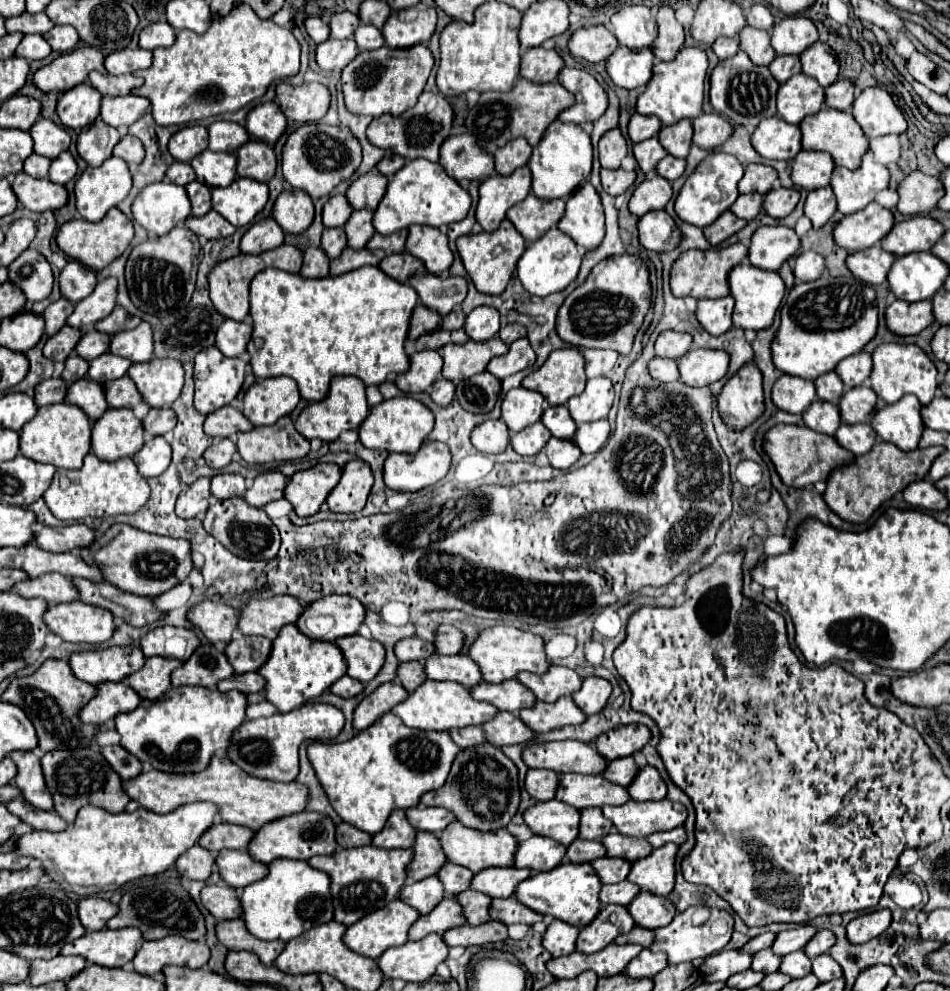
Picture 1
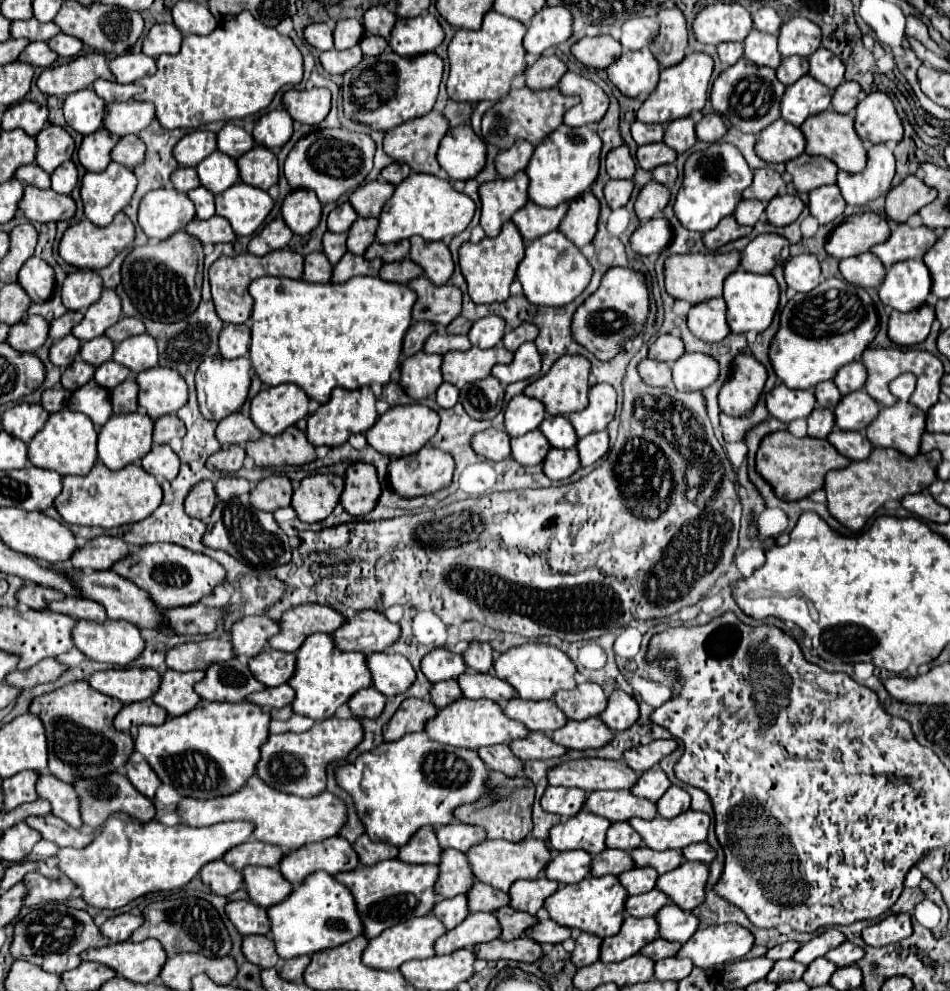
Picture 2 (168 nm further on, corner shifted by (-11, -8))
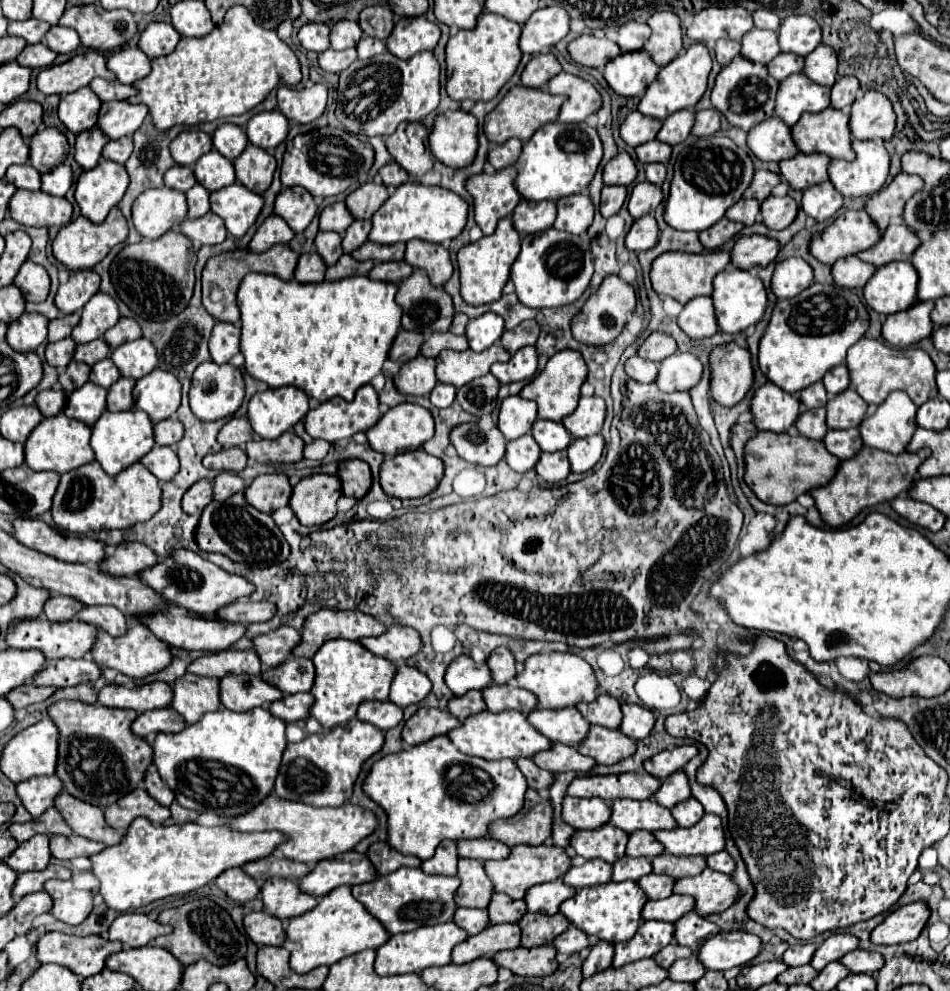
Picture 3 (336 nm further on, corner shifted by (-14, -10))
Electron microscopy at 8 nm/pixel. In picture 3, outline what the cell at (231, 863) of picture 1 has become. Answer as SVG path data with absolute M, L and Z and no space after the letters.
M267 880L261 888L261 896L265 910L281 920L291 920L303 912L311 912L317 904L317 898L305 894L295 880Z

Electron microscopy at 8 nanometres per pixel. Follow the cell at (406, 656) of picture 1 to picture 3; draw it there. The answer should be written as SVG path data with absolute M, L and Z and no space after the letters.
M463 654L449 664L445 682L455 696L463 696L469 690L485 690L493 684L493 678L487 664L477 664L471 656Z

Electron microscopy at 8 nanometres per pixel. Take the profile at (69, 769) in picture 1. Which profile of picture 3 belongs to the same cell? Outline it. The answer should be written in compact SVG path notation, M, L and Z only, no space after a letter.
M137 788L133 790L131 794L127 794L123 800L111 804L107 810L105 810L105 820L111 828L115 830L127 830L129 824L135 820L135 818L147 818L151 820L153 824L163 824L171 814L169 814L169 808L161 806L159 802L155 802L147 790L143 788Z

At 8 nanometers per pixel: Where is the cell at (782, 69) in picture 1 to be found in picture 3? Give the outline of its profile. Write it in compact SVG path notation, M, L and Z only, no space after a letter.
M781 52L779 56L775 56L775 60L771 60L771 64L767 66L767 70L771 72L771 76L775 80L781 82L787 76L803 70L803 58L797 56L797 54L785 54L785 52Z

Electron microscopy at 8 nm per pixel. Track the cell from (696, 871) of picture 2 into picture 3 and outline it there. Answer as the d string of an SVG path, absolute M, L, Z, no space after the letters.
M707 868L699 876L679 880L675 884L675 892L693 896L697 902L695 910L703 916L725 912L743 894L731 876L715 872L711 868Z

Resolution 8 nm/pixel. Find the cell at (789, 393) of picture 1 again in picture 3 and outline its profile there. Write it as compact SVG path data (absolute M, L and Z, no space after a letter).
M767 382L753 392L749 412L757 430L779 434L793 426L795 416L801 412L801 402L793 394L787 394L779 386Z

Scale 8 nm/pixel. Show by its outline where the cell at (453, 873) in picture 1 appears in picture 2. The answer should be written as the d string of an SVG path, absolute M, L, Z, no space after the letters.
M480 880L472 884L472 890L468 890L468 910L470 912L494 912L502 906L508 906L508 894L502 890L496 890Z

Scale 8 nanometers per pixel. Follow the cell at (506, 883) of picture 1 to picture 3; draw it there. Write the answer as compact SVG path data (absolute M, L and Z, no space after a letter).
M555 880L555 882L547 882L547 884L539 884L539 886L533 886L527 896L525 896L525 902L527 902L527 908L529 912L541 912L541 914L557 914L559 912L559 906L573 898L577 894L575 888L567 886L563 880Z

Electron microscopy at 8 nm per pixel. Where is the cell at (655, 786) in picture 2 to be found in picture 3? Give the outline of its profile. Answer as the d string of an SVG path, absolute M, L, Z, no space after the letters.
M675 772L673 776L669 776L667 780L661 780L661 788L655 794L657 804L665 806L665 808L673 808L675 804L683 802L691 798L691 786L689 786L689 778L685 772Z

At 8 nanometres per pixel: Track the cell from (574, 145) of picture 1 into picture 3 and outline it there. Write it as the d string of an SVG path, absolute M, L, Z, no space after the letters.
M559 120L547 122L535 130L535 134L523 144L521 156L515 162L517 178L515 188L521 198L539 200L559 200L563 196L579 194L589 186L599 162L603 158L603 146L595 128L587 122L563 124Z

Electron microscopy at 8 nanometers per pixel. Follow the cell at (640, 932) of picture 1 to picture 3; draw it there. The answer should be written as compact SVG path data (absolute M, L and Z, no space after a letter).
M669 944L669 946L665 946L665 948L655 956L655 960L659 962L659 966L669 968L675 960L679 960L679 958L687 958L687 956L691 956L691 954L693 954L693 952L691 952L689 948L685 948L685 946Z

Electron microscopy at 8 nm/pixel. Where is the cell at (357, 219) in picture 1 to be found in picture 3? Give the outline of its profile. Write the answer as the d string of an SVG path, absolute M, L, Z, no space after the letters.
M355 220L355 222L347 228L347 232L345 232L345 236L343 236L343 252L349 254L349 252L353 252L355 248L359 248L359 246L367 240L369 230L371 230L371 222L369 222L369 220Z

